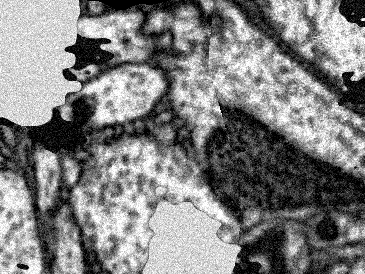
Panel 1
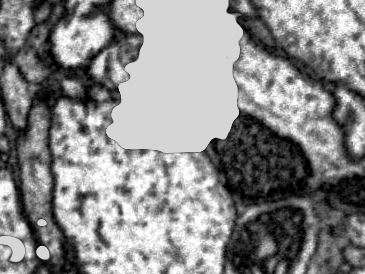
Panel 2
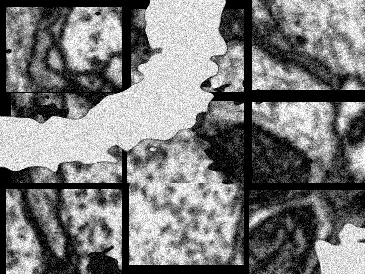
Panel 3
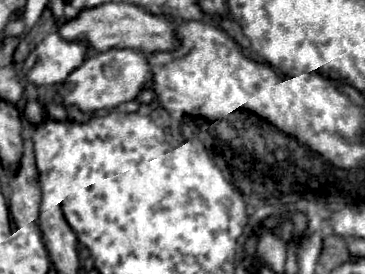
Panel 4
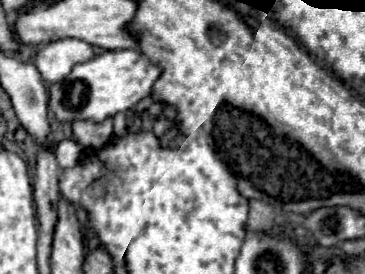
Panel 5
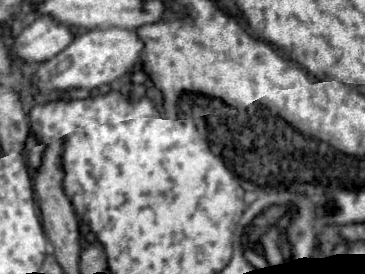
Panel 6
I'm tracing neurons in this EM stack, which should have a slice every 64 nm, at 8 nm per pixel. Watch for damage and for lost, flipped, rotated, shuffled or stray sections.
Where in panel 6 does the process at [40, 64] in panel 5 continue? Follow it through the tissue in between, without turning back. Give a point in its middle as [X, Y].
[45, 39]

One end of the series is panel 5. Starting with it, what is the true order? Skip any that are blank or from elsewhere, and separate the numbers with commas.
5, 1, 6, 4, 2, 3

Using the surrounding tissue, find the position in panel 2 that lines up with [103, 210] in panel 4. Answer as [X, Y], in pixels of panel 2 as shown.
[93, 208]

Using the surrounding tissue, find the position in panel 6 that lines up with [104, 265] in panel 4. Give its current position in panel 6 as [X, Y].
[104, 248]

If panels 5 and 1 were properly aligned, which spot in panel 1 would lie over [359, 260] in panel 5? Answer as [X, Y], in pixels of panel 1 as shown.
[350, 264]

